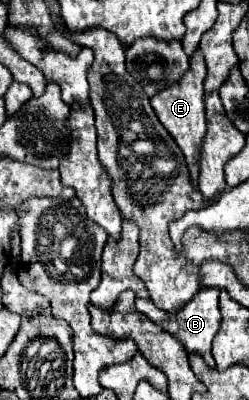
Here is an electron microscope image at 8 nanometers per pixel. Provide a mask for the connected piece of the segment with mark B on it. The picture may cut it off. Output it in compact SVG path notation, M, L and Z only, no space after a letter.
M202 288L200 292L196 292L196 296L184 304L178 312L166 312L166 310L160 310L152 304L152 300L146 300L146 298L136 298L136 310L146 314L154 324L158 324L160 328L164 328L166 332L170 332L172 336L176 336L188 352L200 352L202 358L206 360L206 364L210 368L216 368L214 366L214 358L212 358L212 340L220 328L220 308L218 308L218 294L220 290L218 288Z

